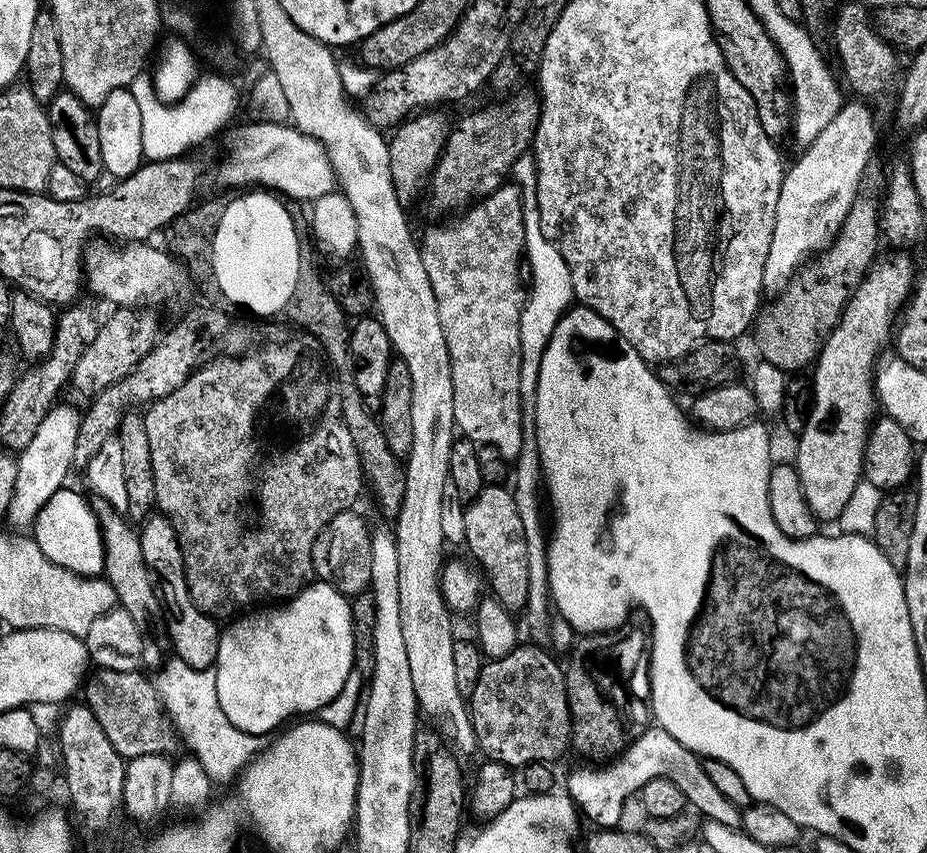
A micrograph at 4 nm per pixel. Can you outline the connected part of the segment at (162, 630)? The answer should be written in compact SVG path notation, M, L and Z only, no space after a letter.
M93 499L91 505L96 512L100 523L100 533L104 539L103 579L108 580L110 586L114 586L114 594L119 607L124 608L126 614L130 614L130 618L134 618L134 626L138 626L142 634L144 639L143 667L152 668L151 670L159 669L166 660L166 654L164 654L164 648L166 652L166 617L164 608L160 605L160 595L156 593L156 585L152 583L152 575L146 566L146 558L142 558L139 531L135 527L132 529L133 525L104 500Z

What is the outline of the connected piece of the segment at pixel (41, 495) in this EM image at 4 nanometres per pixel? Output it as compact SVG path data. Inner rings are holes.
M52 407L42 418L42 426L38 426L38 434L34 434L30 446L19 453L16 465L18 466L18 482L14 482L14 498L10 498L10 510L7 523L13 524L13 529L24 530L35 521L38 510L46 506L50 494L59 488L65 487L68 471L73 471L75 443L78 439L78 430L81 413L72 408Z

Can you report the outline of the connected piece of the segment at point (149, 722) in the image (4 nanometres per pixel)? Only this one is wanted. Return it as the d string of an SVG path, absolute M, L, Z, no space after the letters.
M93 667L82 685L83 703L92 711L94 718L98 718L98 726L102 726L106 738L110 738L110 746L114 746L114 750L118 750L118 754L123 756L125 761L134 760L140 755L175 754L174 752L181 751L182 748L181 738L164 709L164 704L156 692L155 683L149 677L147 680L143 674L145 675L140 670L127 672Z

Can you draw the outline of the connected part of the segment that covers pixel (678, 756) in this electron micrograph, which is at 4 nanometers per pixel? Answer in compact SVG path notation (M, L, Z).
M649 726L614 759L599 766L586 764L586 767L576 769L569 776L565 791L579 808L581 815L585 815L595 823L595 827L603 830L615 828L622 822L620 820L626 800L631 795L633 797L642 786L646 786L646 782L654 778L666 778L666 782L674 782L674 786L682 790L687 807L699 813L705 821L713 820L723 826L739 829L742 824L741 809L736 808L715 788L704 765L705 761L682 746L682 742L674 738L674 734L659 726Z

